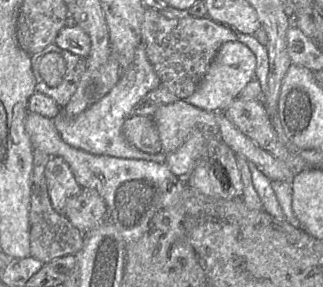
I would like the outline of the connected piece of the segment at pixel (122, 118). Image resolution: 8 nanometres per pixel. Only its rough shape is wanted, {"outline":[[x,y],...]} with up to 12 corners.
{"outline":[[140,45],[118,83],[75,118],[62,140],[94,155],[165,163],[122,134],[134,106],[160,86]]}

